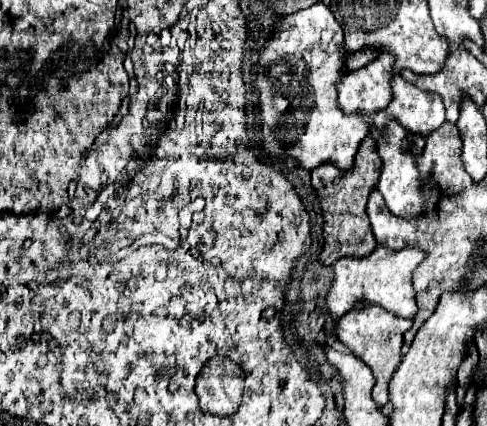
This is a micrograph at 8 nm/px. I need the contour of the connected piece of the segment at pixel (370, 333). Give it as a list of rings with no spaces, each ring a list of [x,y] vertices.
[[[366,305],[366,307],[356,307],[354,311],[348,311],[336,325],[336,333],[340,343],[344,343],[350,351],[354,351],[374,373],[376,385],[372,389],[374,401],[380,405],[388,403],[388,383],[390,377],[394,375],[394,369],[402,361],[402,343],[404,343],[404,333],[412,327],[412,319],[398,317],[380,305]]]

